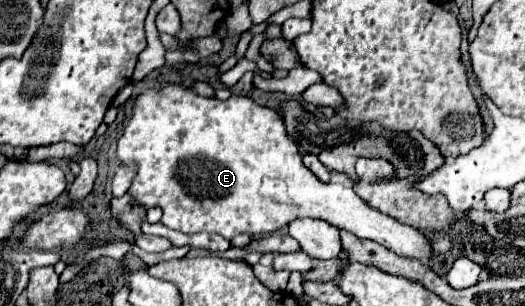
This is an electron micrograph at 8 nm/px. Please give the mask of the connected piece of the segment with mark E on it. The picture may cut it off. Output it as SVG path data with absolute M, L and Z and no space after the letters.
M164 83L160 85L158 89L156 87L148 87L146 91L142 91L136 101L134 101L134 107L132 107L132 117L122 133L122 137L118 139L118 159L122 165L136 165L136 175L132 179L132 185L128 189L130 197L140 205L144 207L146 211L148 209L154 209L154 207L160 207L162 209L162 225L166 225L168 229L174 229L174 231L182 231L186 235L194 235L194 233L218 233L222 235L224 239L234 239L236 235L266 235L266 233L274 233L282 227L286 227L290 221L294 221L296 217L320 217L328 223L332 223L334 227L338 229L346 229L350 233L354 233L356 237L360 239L370 239L370 241L378 241L380 245L392 249L396 255L400 257L410 257L410 259L418 259L422 263L428 263L432 257L434 257L434 249L432 249L432 243L428 241L428 237L418 231L418 229L412 229L410 225L404 225L372 207L368 207L354 191L352 191L352 181L348 177L344 177L342 173L336 173L332 171L332 181L330 183L324 183L320 179L314 177L314 173L310 169L304 167L302 163L302 155L298 151L298 145L288 137L286 129L284 129L284 121L282 117L270 109L270 107L264 107L264 105L258 105L254 103L250 97L244 97L244 95L230 95L230 99L226 101L220 101L218 97L200 97L192 87L188 85L182 85L182 83Z

